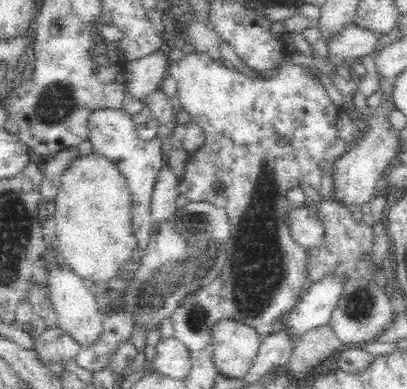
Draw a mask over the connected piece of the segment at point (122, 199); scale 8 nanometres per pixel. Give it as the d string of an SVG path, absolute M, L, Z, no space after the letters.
M96 152L78 154L70 160L66 170L62 170L60 186L54 197L56 251L63 255L65 263L90 284L107 284L117 276L119 269L125 268L136 258L137 246L130 231L131 192L126 177L115 162Z

